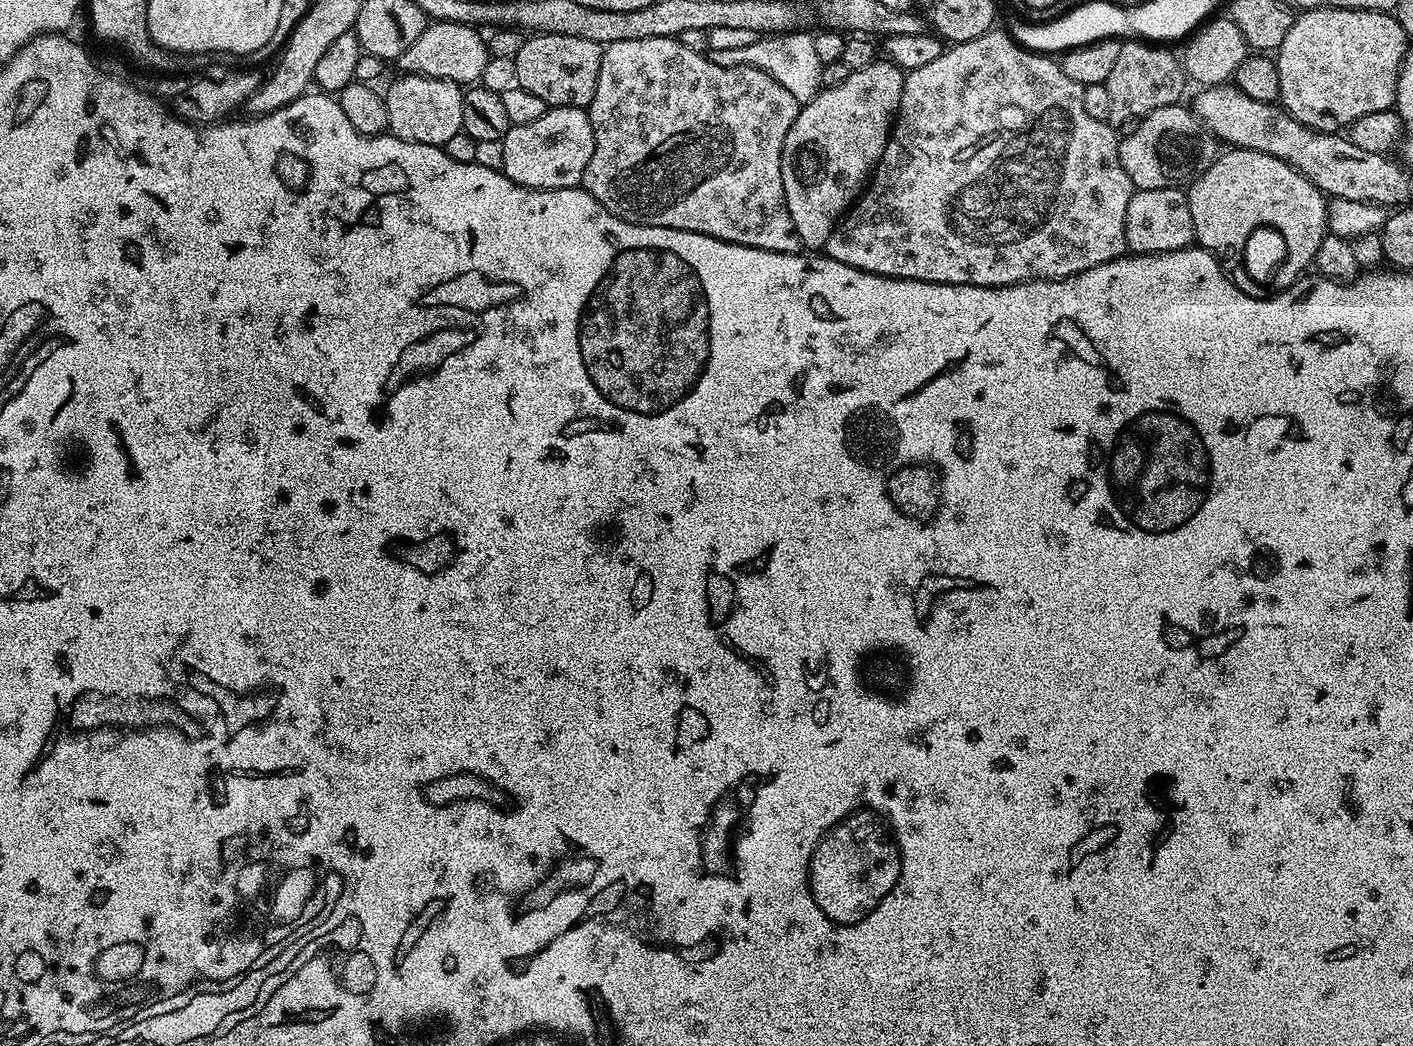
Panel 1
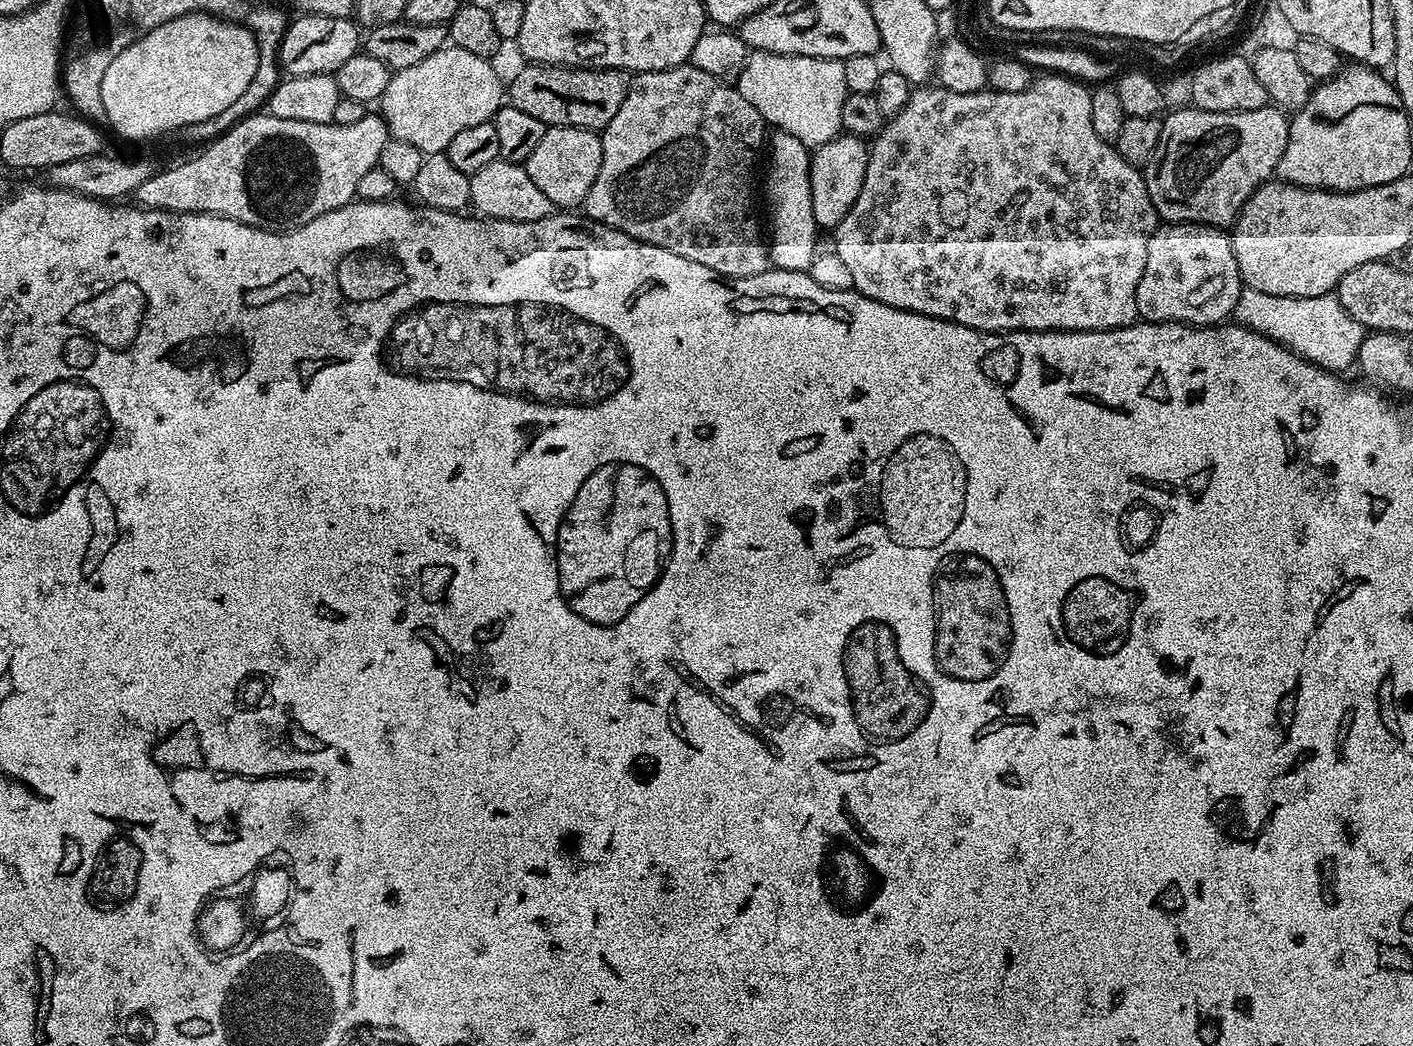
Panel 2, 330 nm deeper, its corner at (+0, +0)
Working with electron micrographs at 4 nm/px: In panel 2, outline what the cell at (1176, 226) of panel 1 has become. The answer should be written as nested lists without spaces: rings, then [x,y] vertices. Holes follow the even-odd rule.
[[[1164,222],[1153,232],[1150,242],[1146,246],[1146,270],[1142,270],[1142,278],[1138,282],[1136,291],[1136,314],[1141,321],[1150,324],[1191,324],[1193,326],[1216,326],[1227,321],[1240,301],[1240,292],[1246,285],[1240,278],[1238,258],[1234,258],[1234,246],[1231,235],[1219,228],[1211,228],[1209,224],[1174,224]]]

